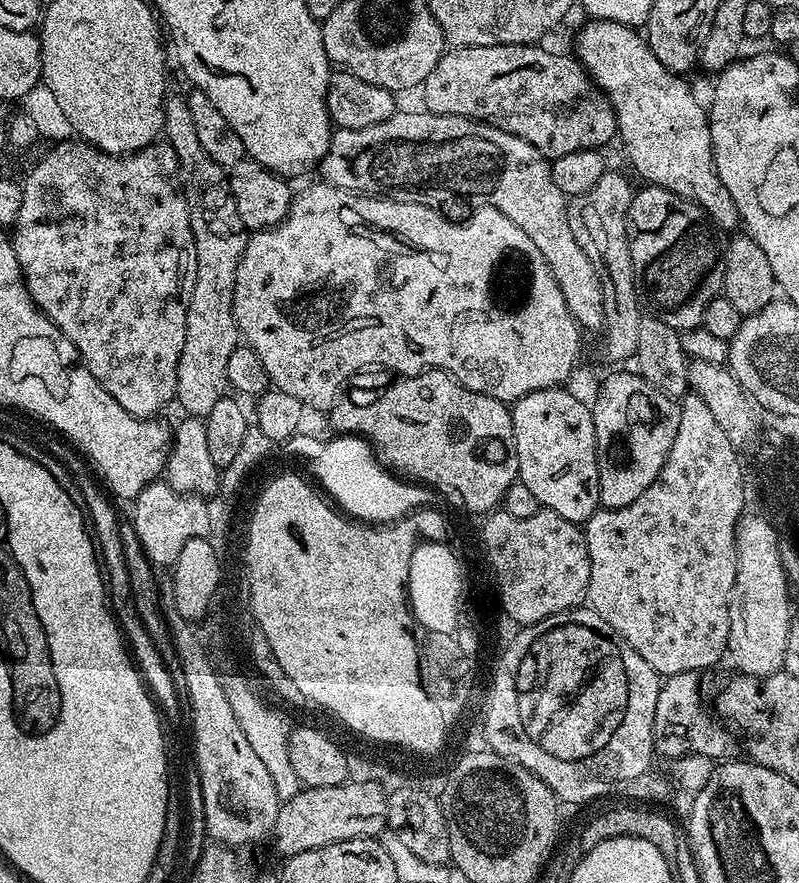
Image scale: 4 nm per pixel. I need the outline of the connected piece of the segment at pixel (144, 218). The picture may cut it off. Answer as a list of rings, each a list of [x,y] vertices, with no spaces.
[[[71,138],[65,144],[56,144],[33,168],[28,177],[23,177],[22,211],[14,217],[10,228],[14,254],[24,275],[32,300],[45,312],[50,322],[74,342],[80,363],[98,378],[98,382],[130,414],[141,418],[156,418],[160,411],[176,399],[178,382],[178,358],[182,358],[182,342],[186,342],[186,310],[190,306],[190,294],[194,294],[194,282],[198,274],[198,258],[194,246],[194,234],[190,230],[190,214],[180,186],[180,167],[174,150],[166,142],[148,144],[142,150],[129,152],[126,156],[112,156],[101,152],[87,142]]]

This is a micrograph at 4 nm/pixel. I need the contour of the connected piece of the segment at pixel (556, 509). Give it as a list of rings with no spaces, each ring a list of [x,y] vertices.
[[[557,386],[554,388],[543,388],[537,392],[526,394],[522,399],[515,401],[511,405],[510,411],[512,421],[514,422],[514,442],[518,450],[518,477],[519,483],[529,488],[534,494],[534,498],[538,498],[541,509],[553,512],[554,514],[562,514],[562,518],[566,518],[570,522],[583,525],[601,507],[600,503],[600,475],[598,474],[598,454],[596,453],[596,435],[594,434],[594,418],[592,417],[591,407],[587,403],[583,404],[578,397],[572,392],[567,392],[567,387]]]

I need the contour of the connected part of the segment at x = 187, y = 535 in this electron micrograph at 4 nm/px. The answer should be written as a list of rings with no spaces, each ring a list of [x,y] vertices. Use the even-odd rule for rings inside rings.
[[[157,478],[151,484],[146,485],[142,494],[138,494],[131,505],[130,523],[138,534],[138,542],[142,542],[142,550],[148,555],[153,565],[175,564],[186,542],[199,536],[206,536],[210,525],[208,507],[209,501],[205,497],[182,494],[171,488],[163,479]]]

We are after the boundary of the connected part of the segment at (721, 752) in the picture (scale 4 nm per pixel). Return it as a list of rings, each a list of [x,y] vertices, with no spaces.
[[[683,672],[667,677],[662,683],[655,707],[653,747],[657,755],[664,755],[668,760],[692,753],[706,756],[713,760],[731,759],[738,750],[735,735],[722,725],[714,716],[706,712],[702,704],[699,673]]]

